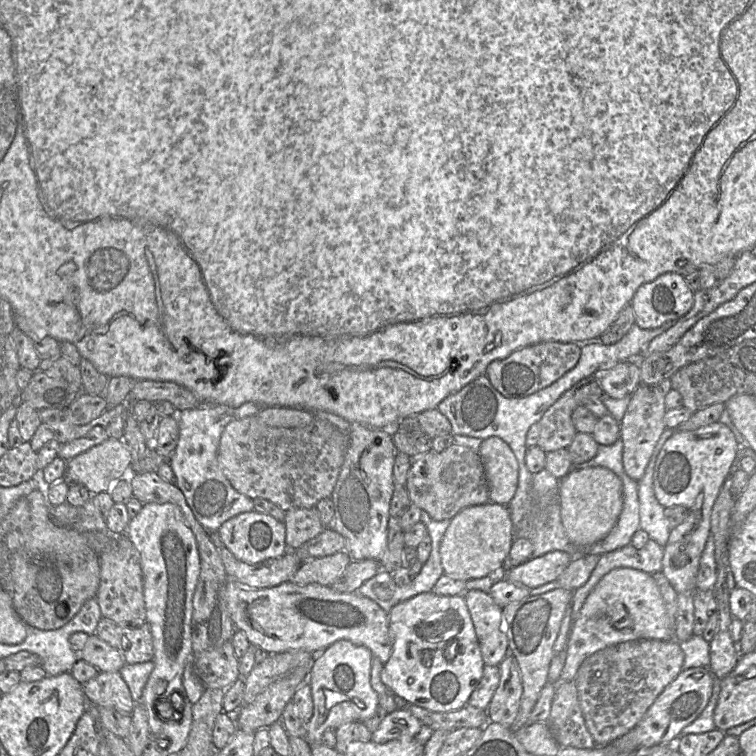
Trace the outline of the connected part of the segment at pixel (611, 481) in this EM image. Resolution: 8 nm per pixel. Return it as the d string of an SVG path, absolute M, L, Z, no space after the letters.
M597 466L572 468L559 480L561 521L570 542L583 549L604 539L623 509L623 483L612 470Z

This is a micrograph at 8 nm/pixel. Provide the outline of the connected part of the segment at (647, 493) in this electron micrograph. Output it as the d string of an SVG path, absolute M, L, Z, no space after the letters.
M666 428L660 439L658 440L650 461L645 469L643 477L638 481L638 498L639 498L639 513L640 513L640 528L648 533L650 539L656 541L660 546L666 546L671 528L669 526L668 520L665 517L665 508L657 500L654 488L653 488L653 474L656 459L663 446L663 444L672 436L675 429Z

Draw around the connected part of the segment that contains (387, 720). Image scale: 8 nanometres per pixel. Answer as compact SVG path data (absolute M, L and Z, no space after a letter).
M397 709L384 717L378 728L371 733L371 740L385 743L400 738L413 738L421 729L422 723L407 709Z

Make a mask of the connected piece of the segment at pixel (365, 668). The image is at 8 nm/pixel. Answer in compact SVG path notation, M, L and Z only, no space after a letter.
M338 640L318 655L308 678L314 705L313 715L307 723L306 736L311 745L320 743L323 733L328 729L337 729L349 722L365 722L373 716L379 706L379 695L370 682L373 657L367 647L353 644L348 640Z

